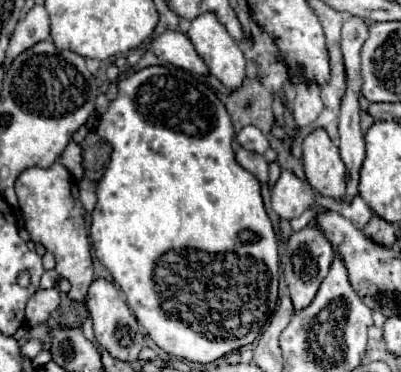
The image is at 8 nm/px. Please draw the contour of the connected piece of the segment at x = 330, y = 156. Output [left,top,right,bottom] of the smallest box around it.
[303,128,345,200]

